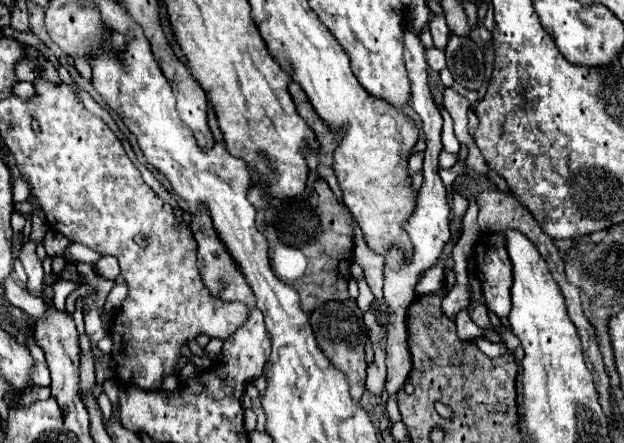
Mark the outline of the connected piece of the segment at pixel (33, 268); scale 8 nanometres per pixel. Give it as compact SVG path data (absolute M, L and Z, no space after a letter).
M26 242L20 252L18 252L18 258L26 270L26 276L28 276L28 292L32 296L40 296L42 294L42 282L44 282L44 270L42 270L42 264L40 264L40 258L36 256L36 244L34 242Z

